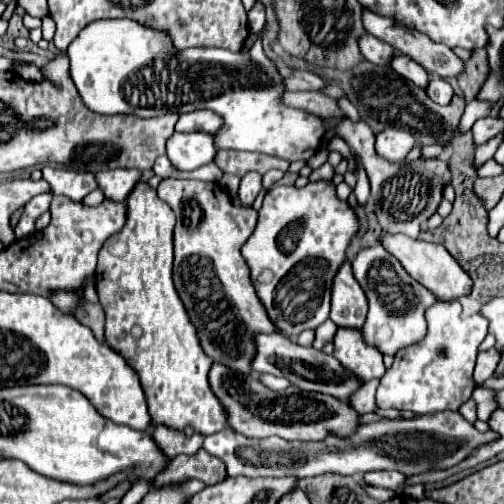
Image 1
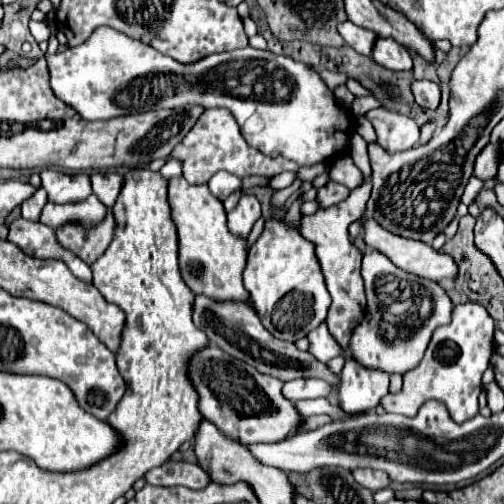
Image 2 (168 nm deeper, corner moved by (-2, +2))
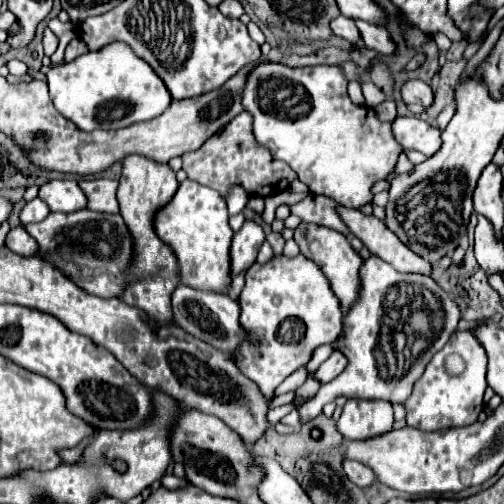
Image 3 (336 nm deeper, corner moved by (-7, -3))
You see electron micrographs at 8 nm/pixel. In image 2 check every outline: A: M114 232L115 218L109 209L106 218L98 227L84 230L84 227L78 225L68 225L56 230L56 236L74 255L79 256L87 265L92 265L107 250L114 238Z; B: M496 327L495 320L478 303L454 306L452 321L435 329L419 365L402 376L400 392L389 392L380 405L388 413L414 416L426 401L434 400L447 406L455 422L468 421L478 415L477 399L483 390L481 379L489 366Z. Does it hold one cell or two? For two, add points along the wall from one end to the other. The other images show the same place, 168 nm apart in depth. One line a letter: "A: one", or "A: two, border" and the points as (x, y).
A: one
B: one

